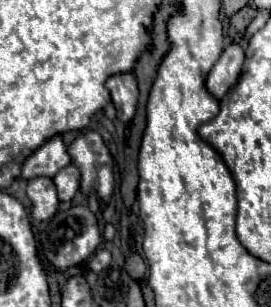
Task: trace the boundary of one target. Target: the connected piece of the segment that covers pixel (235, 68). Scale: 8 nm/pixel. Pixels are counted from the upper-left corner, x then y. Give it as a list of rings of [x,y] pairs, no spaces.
[[[231,43],[221,53],[219,61],[213,65],[213,69],[209,71],[205,79],[205,87],[209,95],[213,95],[219,101],[225,95],[225,91],[229,91],[233,83],[237,83],[241,67],[243,67],[243,59],[245,59],[245,53],[237,43]]]

